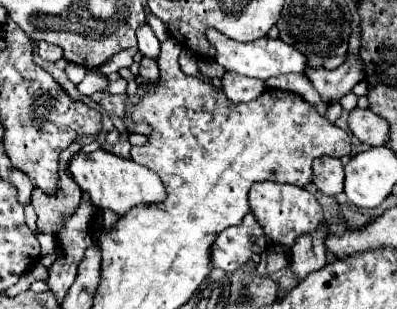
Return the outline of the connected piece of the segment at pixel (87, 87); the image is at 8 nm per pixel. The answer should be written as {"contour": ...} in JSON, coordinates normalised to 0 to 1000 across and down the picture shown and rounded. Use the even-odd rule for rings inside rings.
{"contour":[[[229,223],[229,230],[219,230],[214,256],[194,275],[194,294],[199,294],[204,307],[224,314],[224,307],[234,307],[234,301],[244,301],[244,294],[259,294],[264,282],[270,282],[270,249],[244,243],[244,230]]]}

